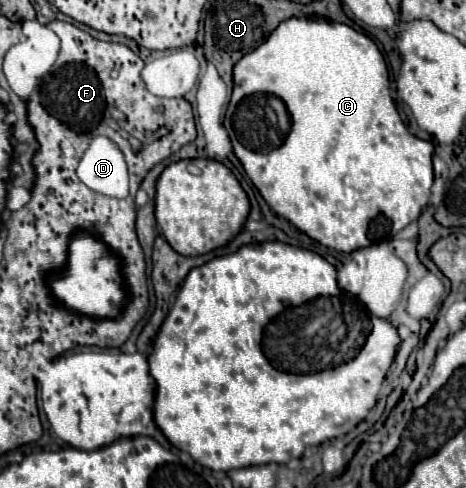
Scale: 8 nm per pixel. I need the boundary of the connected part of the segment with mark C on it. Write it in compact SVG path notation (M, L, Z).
M288 18L276 26L276 32L268 36L256 50L244 54L234 64L234 92L226 110L226 122L224 128L228 130L230 142L234 146L234 154L242 162L248 178L258 188L266 204L282 218L290 220L298 230L306 232L312 240L338 250L338 252L354 252L356 248L366 248L368 244L388 242L392 240L402 228L406 228L410 222L418 220L422 208L430 200L430 186L432 186L432 152L434 144L428 140L420 140L402 122L396 104L392 100L391 82L388 80L388 68L386 62L374 44L372 38L356 32L354 28L330 22L324 18Z

